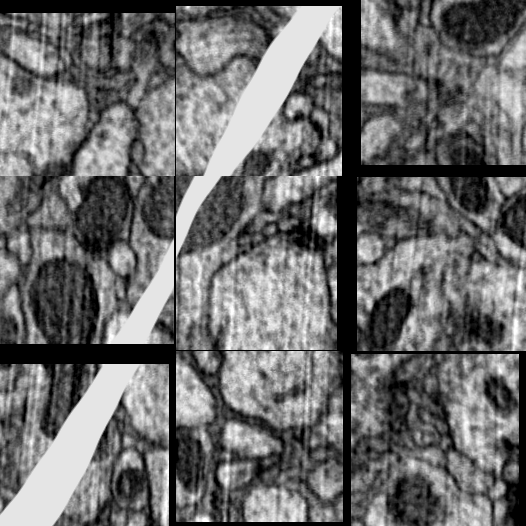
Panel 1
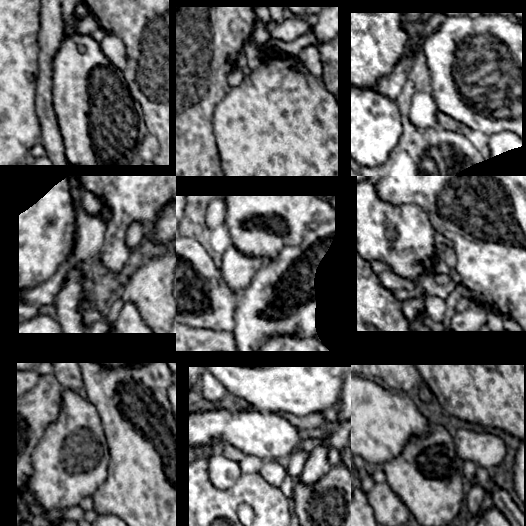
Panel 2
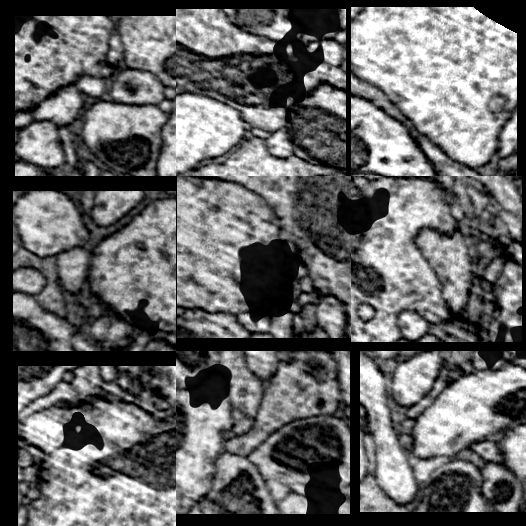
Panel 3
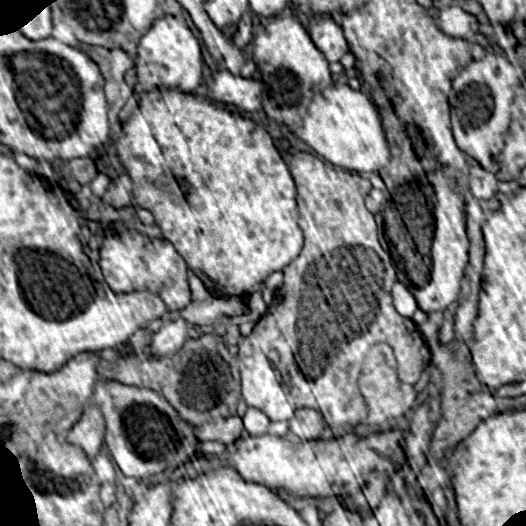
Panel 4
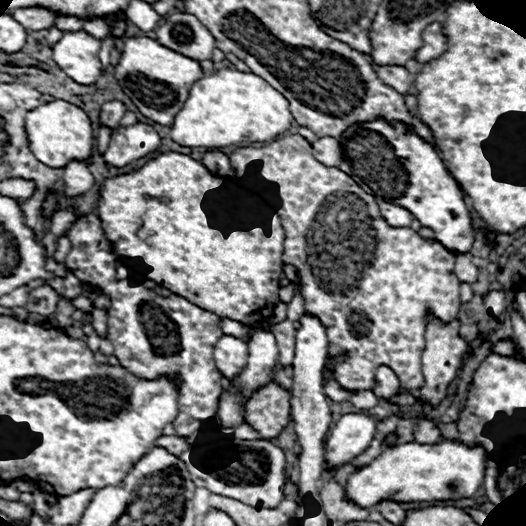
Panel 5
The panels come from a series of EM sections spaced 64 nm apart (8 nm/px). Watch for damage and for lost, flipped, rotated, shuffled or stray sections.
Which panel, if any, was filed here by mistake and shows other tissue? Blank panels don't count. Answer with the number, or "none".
none

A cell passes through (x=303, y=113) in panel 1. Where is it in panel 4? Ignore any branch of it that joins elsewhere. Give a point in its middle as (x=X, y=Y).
(x=308, y=424)

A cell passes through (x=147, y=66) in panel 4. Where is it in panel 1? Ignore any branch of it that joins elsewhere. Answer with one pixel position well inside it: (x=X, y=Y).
(x=273, y=513)

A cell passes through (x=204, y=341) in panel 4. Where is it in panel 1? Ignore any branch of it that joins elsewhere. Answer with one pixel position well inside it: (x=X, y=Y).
(x=486, y=243)

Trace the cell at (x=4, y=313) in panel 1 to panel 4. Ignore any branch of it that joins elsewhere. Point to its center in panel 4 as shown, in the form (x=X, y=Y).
(x=479, y=97)

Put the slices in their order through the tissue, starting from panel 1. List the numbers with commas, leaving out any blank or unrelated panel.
1, 5, 3, 2, 4

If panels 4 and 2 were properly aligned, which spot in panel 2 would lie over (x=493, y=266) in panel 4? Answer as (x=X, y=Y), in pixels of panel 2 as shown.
(x=26, y=91)

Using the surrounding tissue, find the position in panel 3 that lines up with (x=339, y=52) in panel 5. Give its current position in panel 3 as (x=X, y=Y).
(x=263, y=47)

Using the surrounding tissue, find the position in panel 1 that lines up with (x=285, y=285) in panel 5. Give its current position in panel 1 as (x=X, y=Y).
(x=261, y=235)

